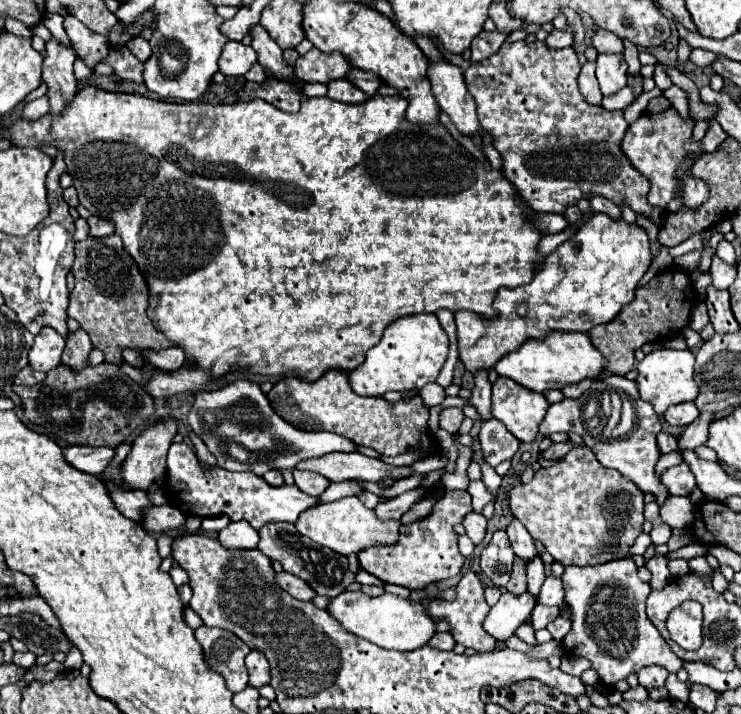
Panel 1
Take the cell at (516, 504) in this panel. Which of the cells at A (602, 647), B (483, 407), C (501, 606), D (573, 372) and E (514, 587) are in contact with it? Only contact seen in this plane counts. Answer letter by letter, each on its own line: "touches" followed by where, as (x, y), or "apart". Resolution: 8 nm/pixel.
A: touches (597, 564)
B: apart
C: apart
D: apart
E: apart

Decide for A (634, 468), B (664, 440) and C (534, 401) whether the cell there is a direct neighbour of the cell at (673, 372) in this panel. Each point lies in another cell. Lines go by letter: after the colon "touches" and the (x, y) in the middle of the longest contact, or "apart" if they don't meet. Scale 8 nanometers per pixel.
A: touches (645, 400)
B: apart
C: apart

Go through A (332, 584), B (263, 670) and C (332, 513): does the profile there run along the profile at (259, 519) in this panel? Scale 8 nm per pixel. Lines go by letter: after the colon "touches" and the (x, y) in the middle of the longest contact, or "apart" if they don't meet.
A: touches (276, 521)
B: apart
C: touches (305, 510)

